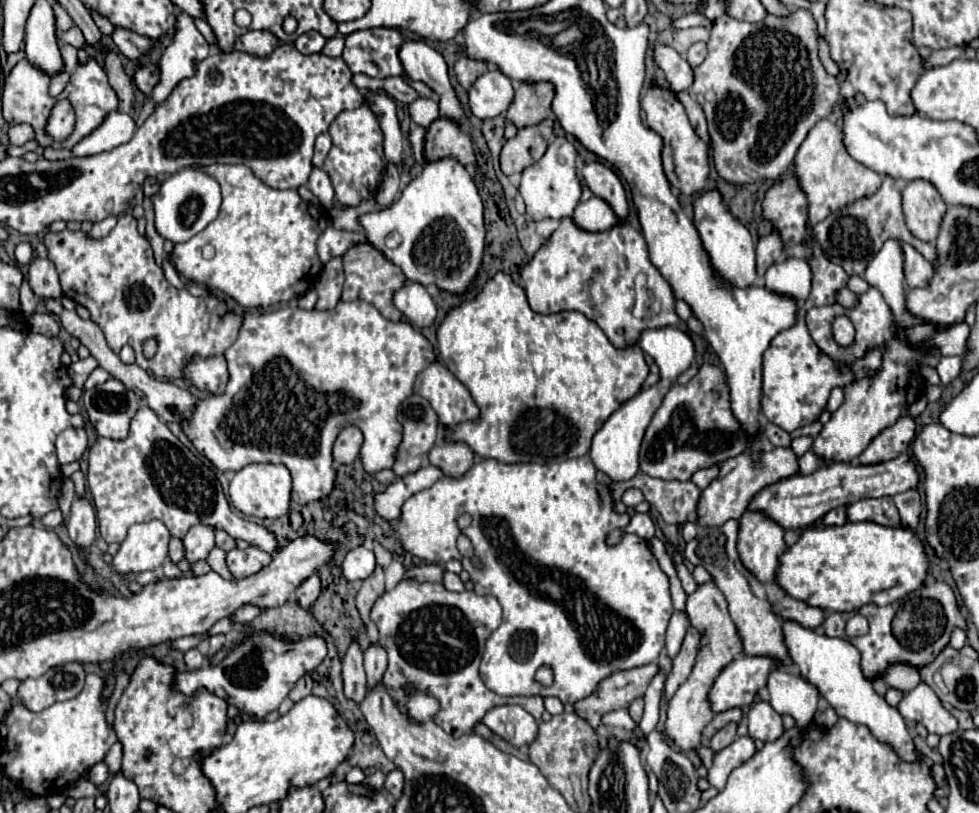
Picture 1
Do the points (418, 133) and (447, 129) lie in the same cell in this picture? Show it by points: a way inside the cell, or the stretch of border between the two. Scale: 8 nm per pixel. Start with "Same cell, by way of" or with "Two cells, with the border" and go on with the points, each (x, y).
Two cells, with the border (426, 129), (423, 154), (428, 163)

